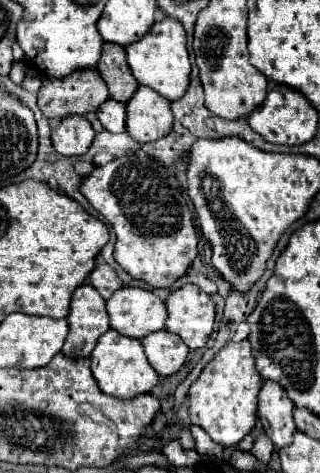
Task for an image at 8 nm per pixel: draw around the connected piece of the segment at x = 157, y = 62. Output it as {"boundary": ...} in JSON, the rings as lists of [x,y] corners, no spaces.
{"boundary":[[[163,17],[151,27],[151,31],[143,39],[131,43],[131,47],[125,47],[125,51],[127,51],[127,63],[139,85],[147,85],[155,89],[169,101],[179,99],[187,91],[191,61],[185,47],[185,31],[179,19]]]}

